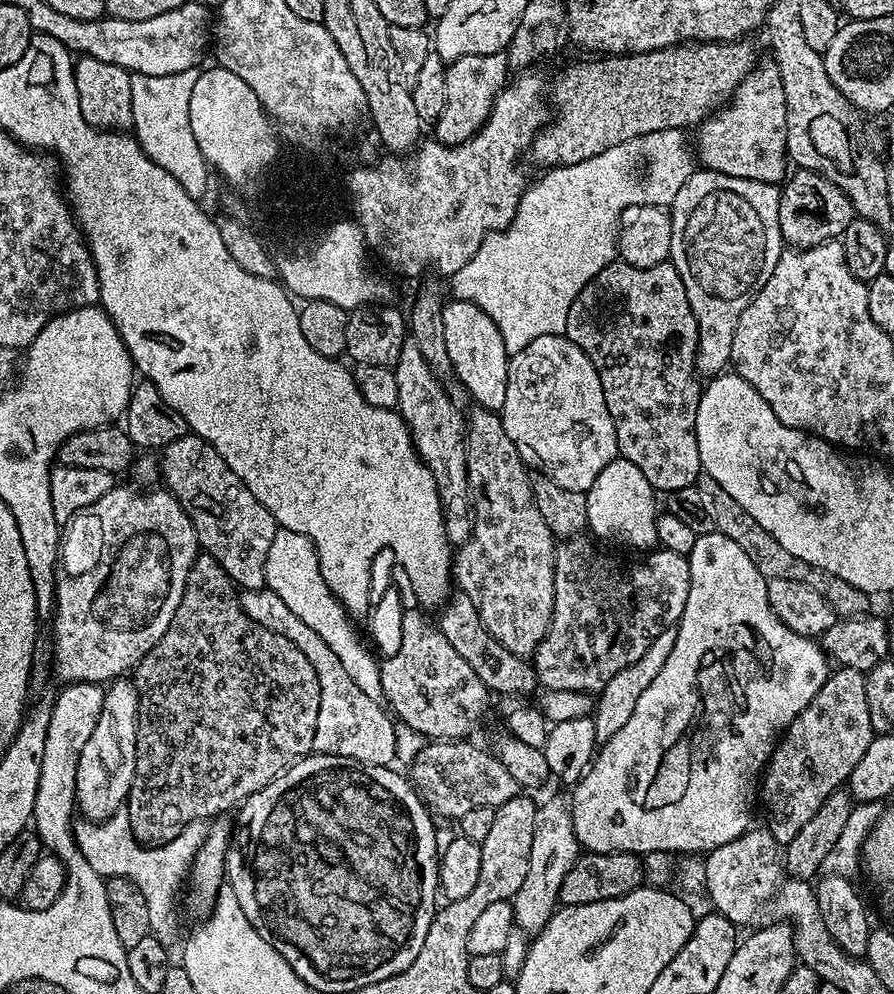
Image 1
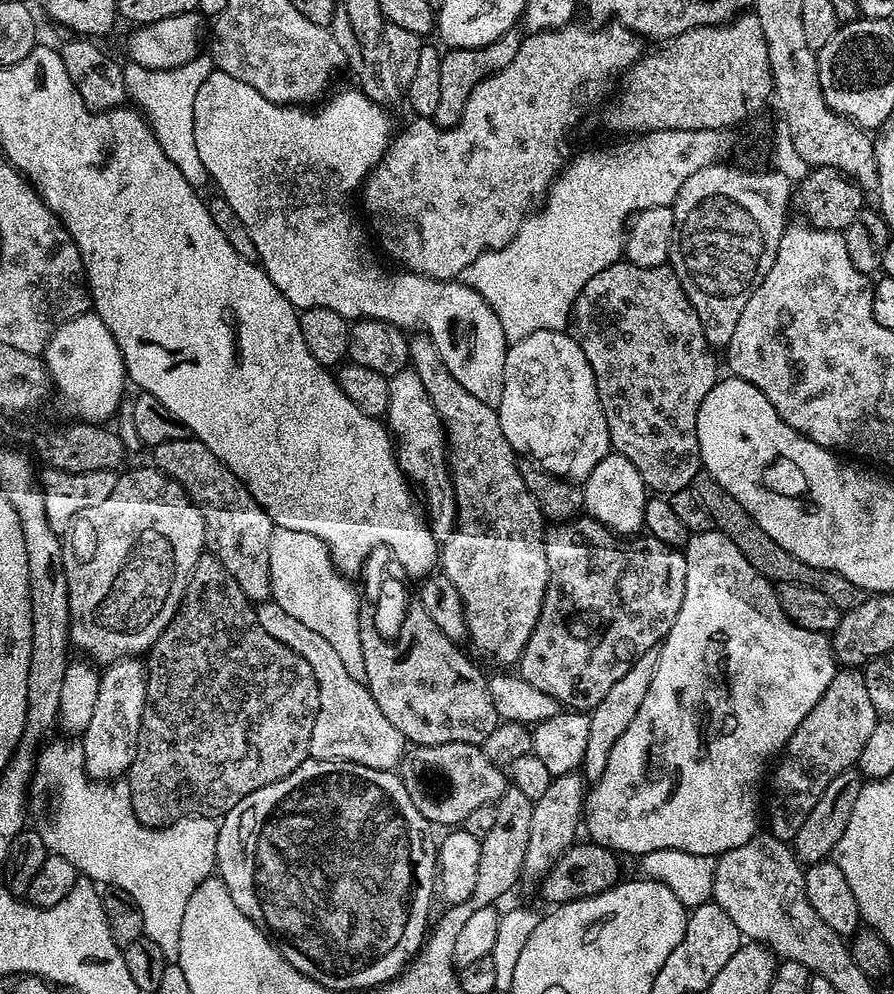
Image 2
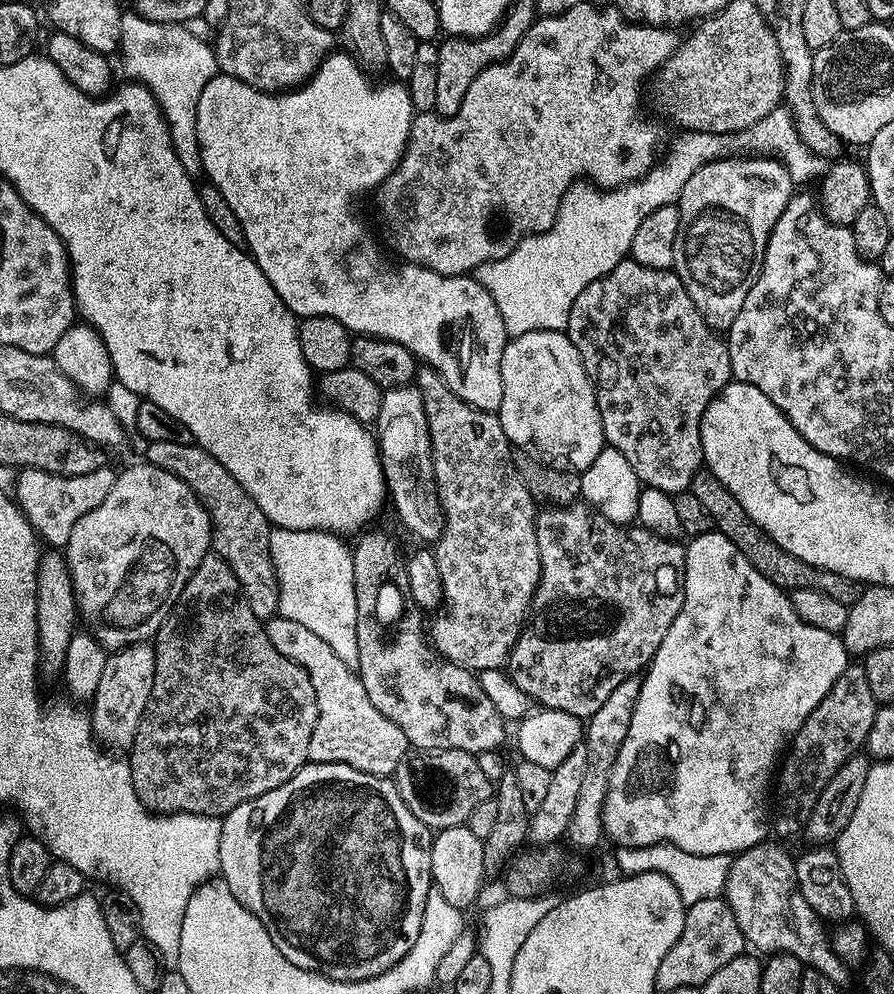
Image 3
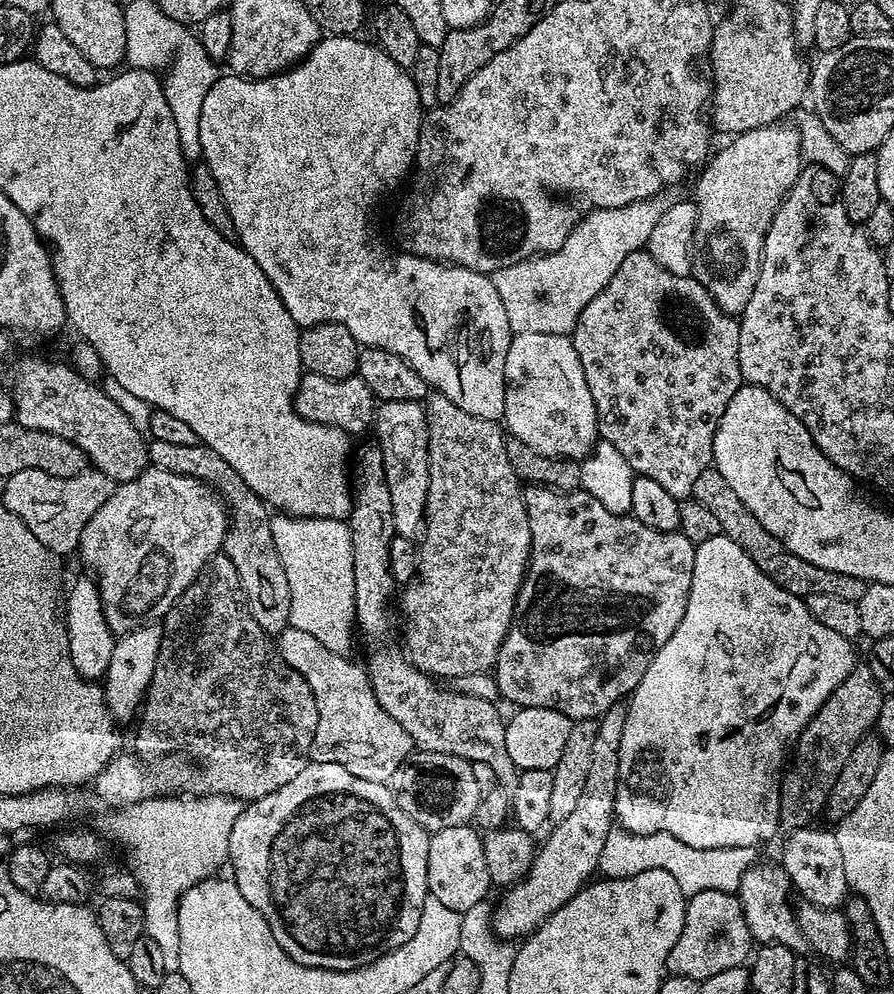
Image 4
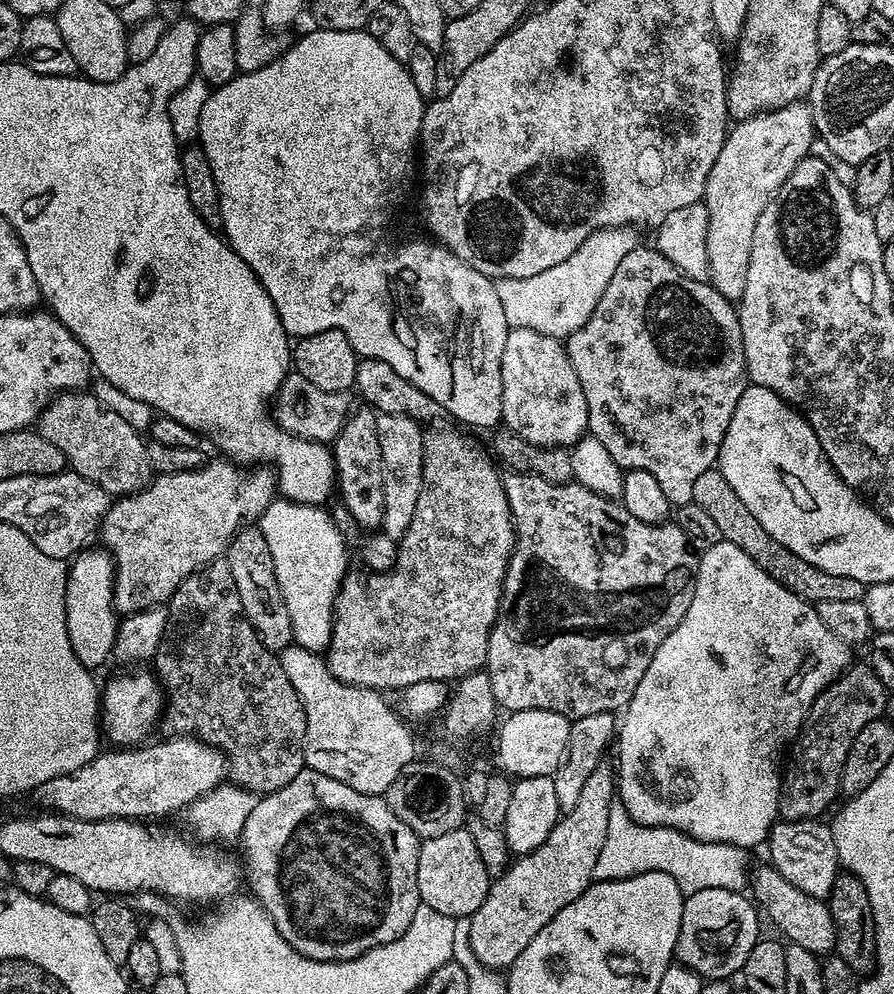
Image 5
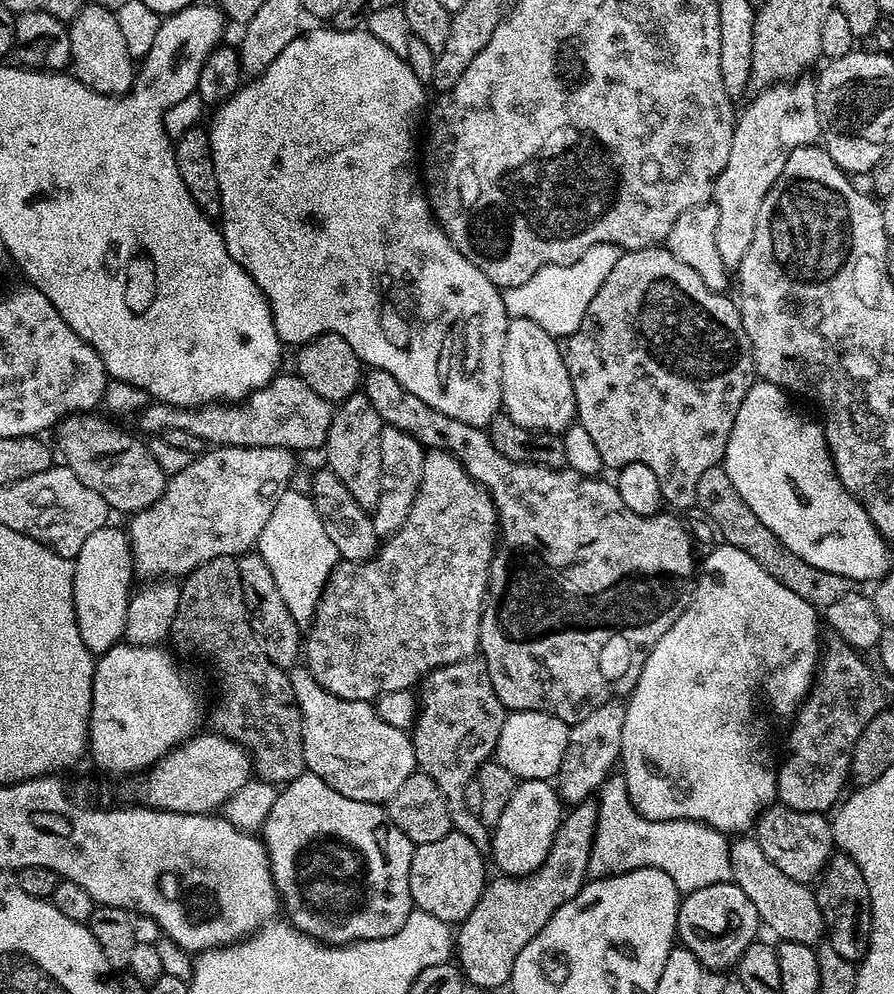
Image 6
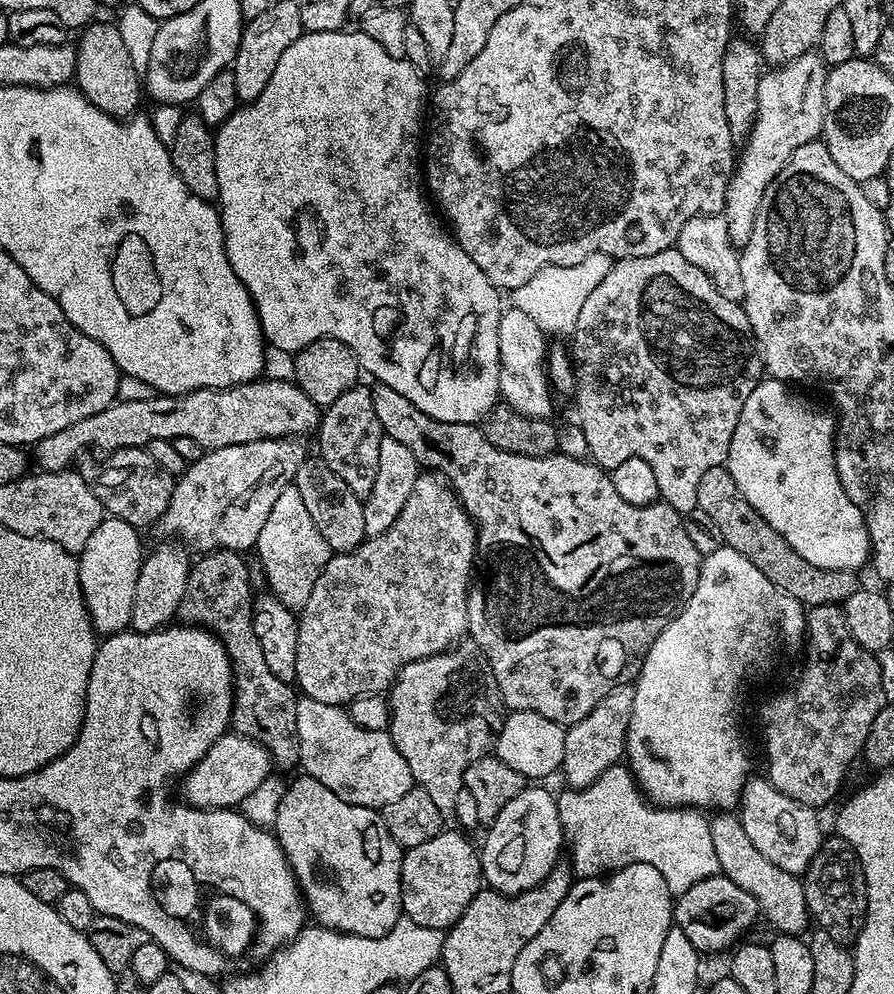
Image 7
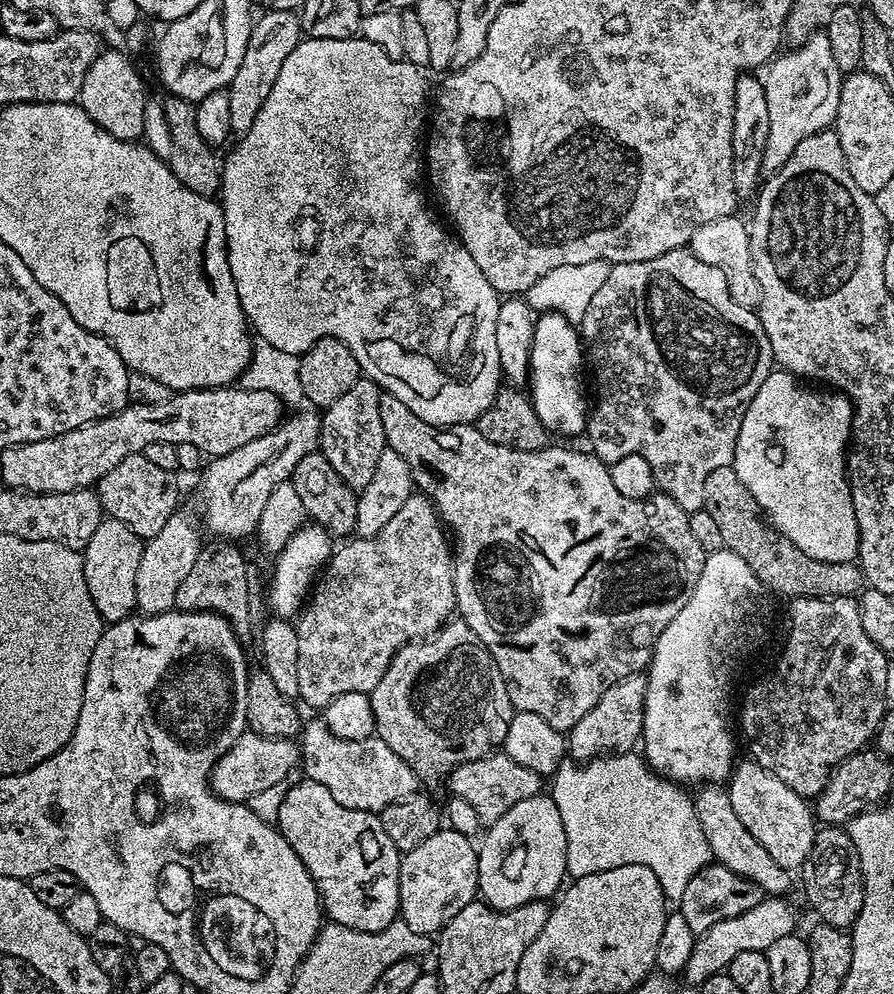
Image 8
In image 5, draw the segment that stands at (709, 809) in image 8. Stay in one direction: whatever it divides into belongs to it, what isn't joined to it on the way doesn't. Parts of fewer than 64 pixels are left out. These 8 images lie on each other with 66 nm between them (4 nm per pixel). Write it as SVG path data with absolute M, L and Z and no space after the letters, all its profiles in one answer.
M763 863L758 865L756 869L754 869L755 867L751 869L750 892L763 913L765 910L769 918L772 919L773 926L781 932L779 935L788 944L797 944L812 953L831 953L836 947L836 928L829 905L823 900L798 890L798 886L786 882L786 878L782 878L771 863Z

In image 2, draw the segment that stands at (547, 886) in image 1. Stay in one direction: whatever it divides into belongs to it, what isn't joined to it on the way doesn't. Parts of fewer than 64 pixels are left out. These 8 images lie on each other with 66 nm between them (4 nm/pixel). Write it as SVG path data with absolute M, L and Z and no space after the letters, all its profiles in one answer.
M573 770L554 776L546 794L534 801L530 814L530 843L526 845L523 875L539 881L548 875L558 857L577 843L576 827L581 827L586 799L586 781L579 771Z

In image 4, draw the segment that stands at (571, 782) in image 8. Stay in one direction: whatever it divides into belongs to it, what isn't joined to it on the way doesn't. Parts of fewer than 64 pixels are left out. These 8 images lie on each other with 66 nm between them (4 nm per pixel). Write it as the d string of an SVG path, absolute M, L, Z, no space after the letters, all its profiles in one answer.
M614 826L610 834L606 834L606 843L602 845L602 858L598 869L601 877L609 880L625 880L634 874L642 874L646 870L666 870L666 874L678 882L678 890L682 890L685 898L694 894L702 894L702 890L722 890L733 894L739 893L742 874L757 863L756 848L746 846L726 846L714 850L698 850L698 846L686 846L686 842L678 842L670 834L634 834L625 828Z

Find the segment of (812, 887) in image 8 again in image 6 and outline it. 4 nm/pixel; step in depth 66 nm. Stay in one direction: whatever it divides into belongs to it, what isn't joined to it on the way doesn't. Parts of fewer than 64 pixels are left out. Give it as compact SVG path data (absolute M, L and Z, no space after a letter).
M835 853L828 860L822 871L814 891L823 922L827 943L841 957L853 962L864 959L868 952L870 930L872 929L872 903L870 902L870 886L854 858L847 853Z

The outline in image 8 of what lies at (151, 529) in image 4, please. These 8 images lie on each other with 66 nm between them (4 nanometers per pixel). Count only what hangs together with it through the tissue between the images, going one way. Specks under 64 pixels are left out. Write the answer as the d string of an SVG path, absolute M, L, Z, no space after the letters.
M308 410L312 412L300 412L297 416L289 415L287 419L276 425L271 432L262 434L258 438L254 438L254 442L246 442L246 446L238 446L238 450L230 450L230 454L222 454L221 456L209 459L206 467L203 469L202 475L199 477L200 480L200 496L204 499L204 524L203 527L213 532L213 537L219 538L224 542L240 542L245 538L251 537L256 531L258 526L258 518L262 518L262 509L266 507L266 502L270 499L270 494L274 491L276 484L287 484L292 479L294 474L294 468L301 462L302 458L311 452L317 451L320 447L320 417L321 413L316 410Z

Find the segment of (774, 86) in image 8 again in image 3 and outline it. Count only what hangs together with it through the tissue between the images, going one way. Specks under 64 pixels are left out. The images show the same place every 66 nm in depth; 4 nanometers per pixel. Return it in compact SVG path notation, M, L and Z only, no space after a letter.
M759 154L715 160L702 166L702 170L690 174L690 182L686 182L678 201L683 228L676 245L674 271L710 328L726 330L734 318L738 318L738 310L742 310L742 302L746 302L746 294L750 294L764 265L772 228L782 210L786 210L792 195L794 185L786 166L779 159Z

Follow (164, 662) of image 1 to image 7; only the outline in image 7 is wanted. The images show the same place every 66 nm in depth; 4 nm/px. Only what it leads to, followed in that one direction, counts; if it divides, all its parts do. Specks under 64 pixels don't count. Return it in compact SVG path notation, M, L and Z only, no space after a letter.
M222 550L221 552L205 552L200 560L191 565L188 570L186 582L186 594L182 594L180 611L181 621L197 628L206 628L224 643L224 648L232 660L232 723L231 727L237 733L254 742L258 742L271 754L275 767L296 768L300 762L300 739L298 738L298 718L296 717L296 701L298 692L289 681L277 678L266 666L266 657L262 654L262 645L254 634L254 622L252 621L252 580L248 577L248 564L245 557L239 552Z

